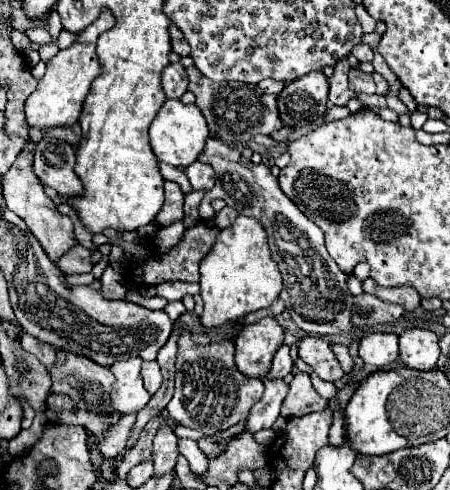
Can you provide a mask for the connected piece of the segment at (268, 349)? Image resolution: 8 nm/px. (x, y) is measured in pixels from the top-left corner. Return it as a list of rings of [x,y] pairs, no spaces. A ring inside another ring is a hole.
[[[263,318],[245,326],[235,338],[235,364],[239,372],[243,372],[247,378],[265,378],[271,368],[271,356],[275,356],[279,344],[283,344],[283,328],[275,318]]]

